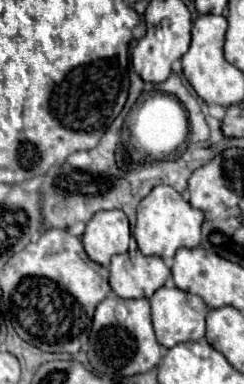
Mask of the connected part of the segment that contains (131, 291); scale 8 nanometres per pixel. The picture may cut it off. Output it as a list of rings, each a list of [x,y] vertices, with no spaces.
[[[139,251],[113,255],[109,271],[109,285],[121,299],[149,299],[171,275],[161,257],[145,257]]]

